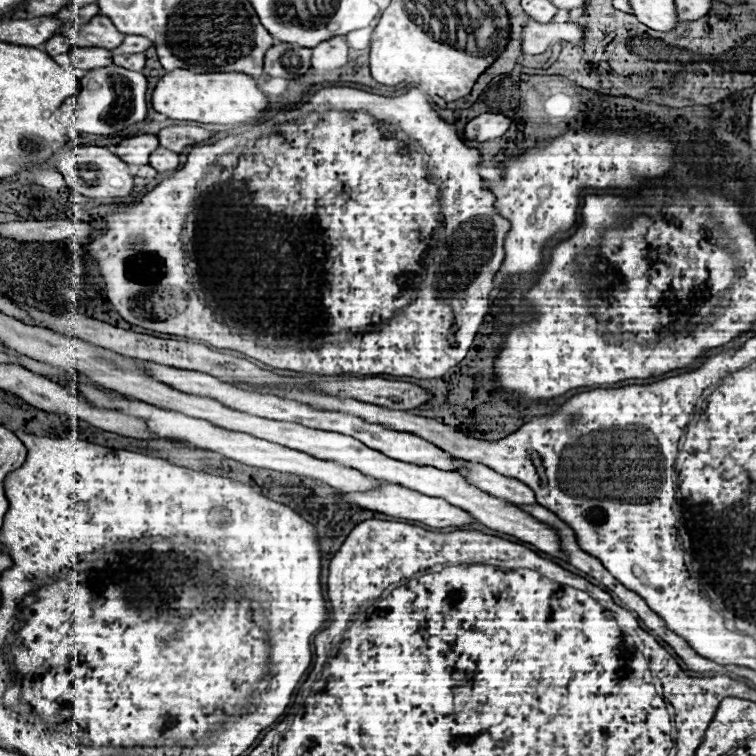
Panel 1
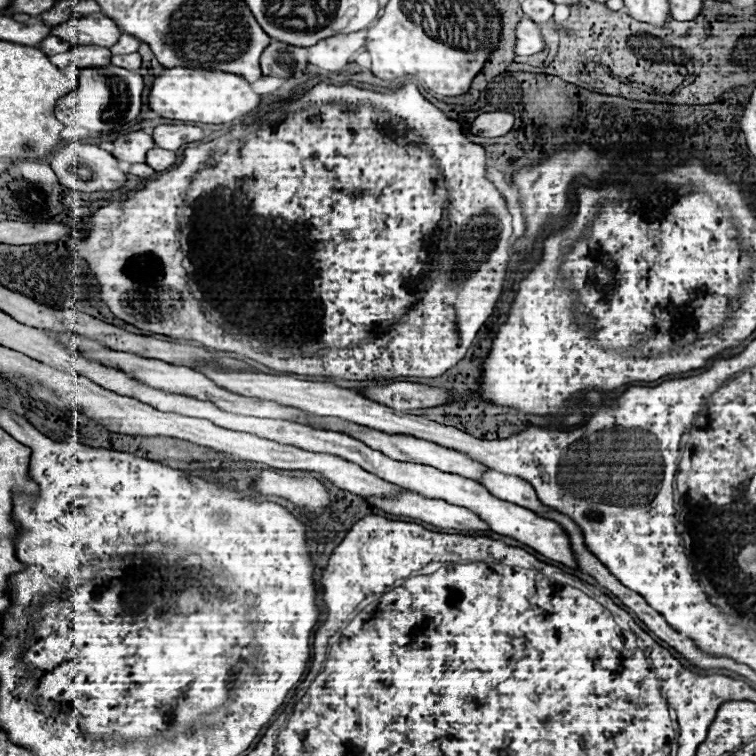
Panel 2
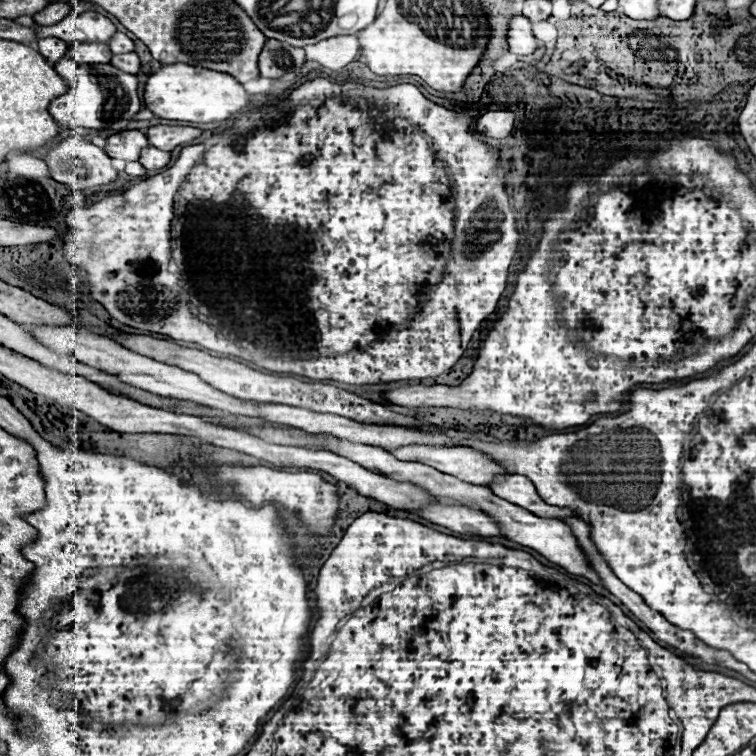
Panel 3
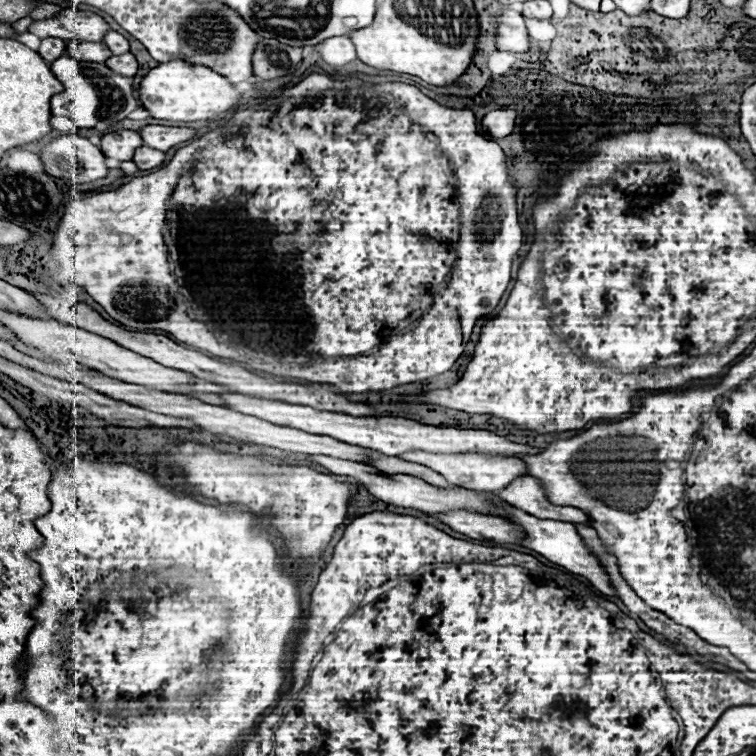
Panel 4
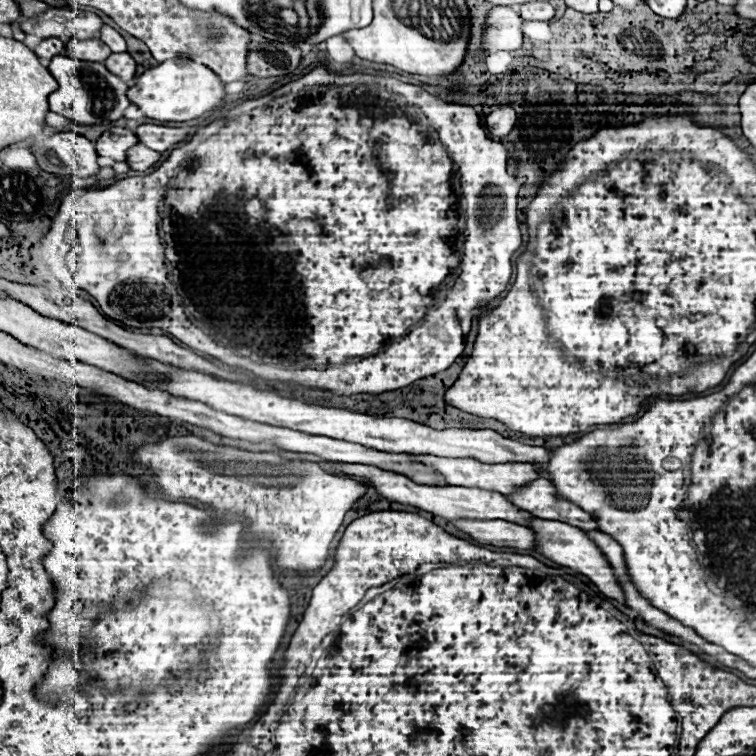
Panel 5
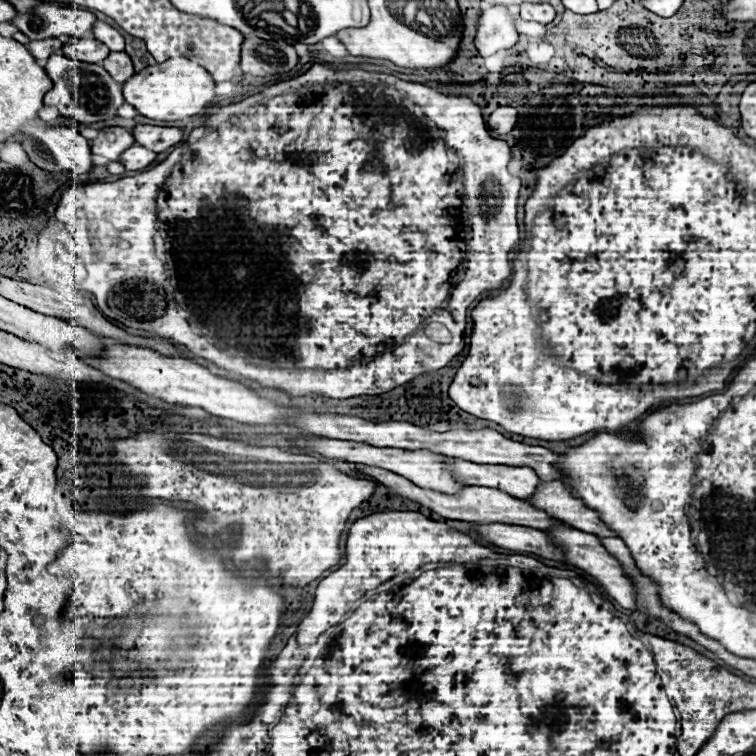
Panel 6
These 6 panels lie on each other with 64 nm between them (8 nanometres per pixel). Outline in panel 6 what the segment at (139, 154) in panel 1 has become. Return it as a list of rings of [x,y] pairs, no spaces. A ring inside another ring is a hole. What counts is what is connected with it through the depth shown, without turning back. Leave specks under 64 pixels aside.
[[[108,126],[92,142],[92,154],[100,154],[108,160],[118,160],[120,154],[132,144],[134,144],[134,136],[128,130],[120,126]]]

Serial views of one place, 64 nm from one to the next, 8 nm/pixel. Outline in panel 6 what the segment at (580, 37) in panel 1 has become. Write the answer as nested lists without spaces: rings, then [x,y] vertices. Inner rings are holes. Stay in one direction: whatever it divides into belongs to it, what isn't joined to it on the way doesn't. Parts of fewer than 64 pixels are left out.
[[[506,6],[486,8],[478,20],[476,48],[482,56],[490,56],[498,50],[514,48],[518,42],[518,30],[514,18],[510,16]]]

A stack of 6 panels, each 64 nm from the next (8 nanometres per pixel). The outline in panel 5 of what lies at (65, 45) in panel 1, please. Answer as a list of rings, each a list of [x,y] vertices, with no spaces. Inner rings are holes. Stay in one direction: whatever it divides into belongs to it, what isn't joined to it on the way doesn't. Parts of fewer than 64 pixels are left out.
[[[46,38],[36,46],[34,52],[36,52],[38,58],[42,58],[44,62],[48,62],[54,56],[58,56],[58,54],[64,52],[64,42],[60,38]]]

